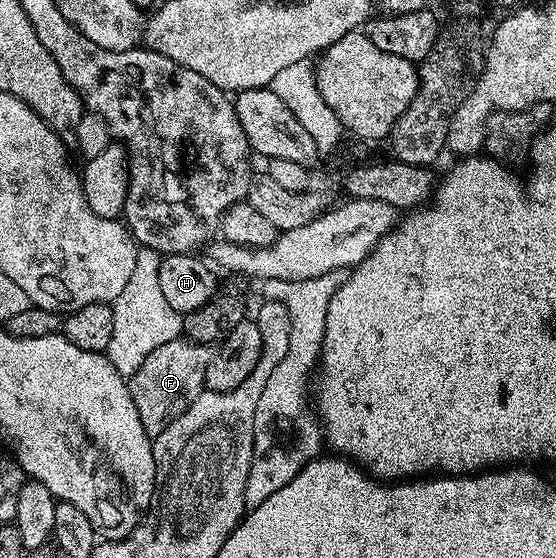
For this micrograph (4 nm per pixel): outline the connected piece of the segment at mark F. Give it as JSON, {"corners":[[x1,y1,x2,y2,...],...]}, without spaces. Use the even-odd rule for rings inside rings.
{"corners":[[178,338,151,350,151,354,143,358,143,366,128,377,127,383,135,410,139,410,139,422,143,422,145,429,154,433,167,430,167,426,171,426,171,422,175,422,175,418,179,418,179,414,199,398,199,394,205,391,207,366,212,353,208,345]]}

